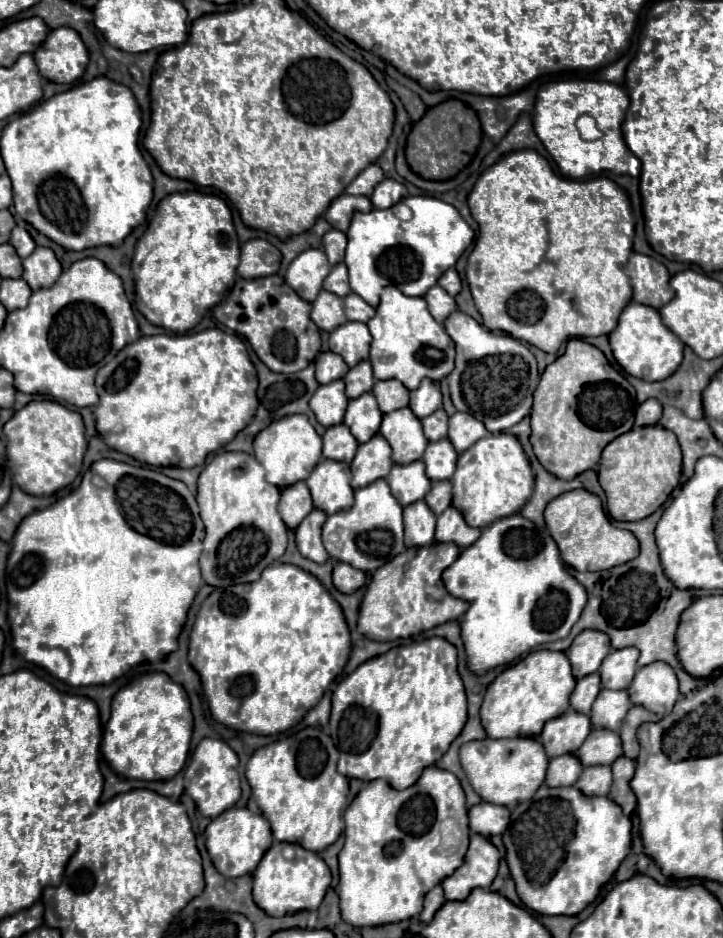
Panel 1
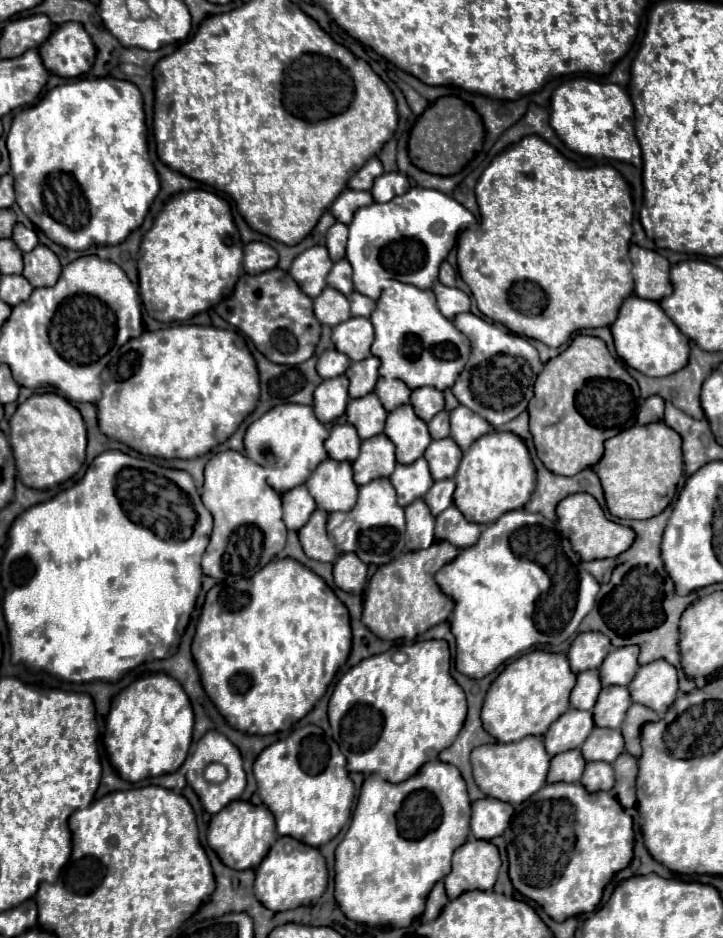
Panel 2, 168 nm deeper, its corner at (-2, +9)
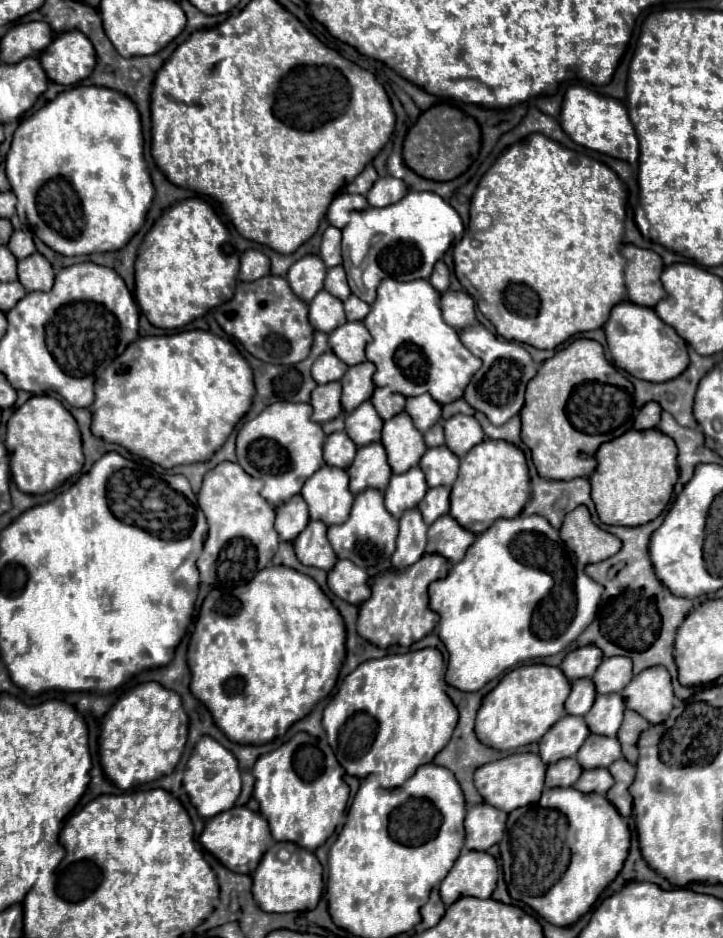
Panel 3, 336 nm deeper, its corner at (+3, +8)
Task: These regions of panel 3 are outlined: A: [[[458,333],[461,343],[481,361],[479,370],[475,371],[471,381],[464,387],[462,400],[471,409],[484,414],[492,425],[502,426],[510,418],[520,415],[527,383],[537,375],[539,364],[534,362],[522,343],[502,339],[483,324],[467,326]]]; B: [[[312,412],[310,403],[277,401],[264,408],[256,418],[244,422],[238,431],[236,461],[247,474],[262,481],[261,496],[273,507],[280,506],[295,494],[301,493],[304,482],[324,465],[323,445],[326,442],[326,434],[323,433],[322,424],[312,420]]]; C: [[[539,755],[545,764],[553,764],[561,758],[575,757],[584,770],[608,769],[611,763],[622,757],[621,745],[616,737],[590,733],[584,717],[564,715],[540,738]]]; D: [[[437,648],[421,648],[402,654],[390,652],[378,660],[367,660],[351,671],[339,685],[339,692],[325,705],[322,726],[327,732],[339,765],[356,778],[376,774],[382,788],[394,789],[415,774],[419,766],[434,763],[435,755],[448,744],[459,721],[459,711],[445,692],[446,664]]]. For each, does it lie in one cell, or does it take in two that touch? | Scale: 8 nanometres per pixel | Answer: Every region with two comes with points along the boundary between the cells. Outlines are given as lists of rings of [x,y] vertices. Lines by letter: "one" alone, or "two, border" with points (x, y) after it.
A: one
B: one
C: two, border (589, 732), (582, 744), (574, 756)
D: one

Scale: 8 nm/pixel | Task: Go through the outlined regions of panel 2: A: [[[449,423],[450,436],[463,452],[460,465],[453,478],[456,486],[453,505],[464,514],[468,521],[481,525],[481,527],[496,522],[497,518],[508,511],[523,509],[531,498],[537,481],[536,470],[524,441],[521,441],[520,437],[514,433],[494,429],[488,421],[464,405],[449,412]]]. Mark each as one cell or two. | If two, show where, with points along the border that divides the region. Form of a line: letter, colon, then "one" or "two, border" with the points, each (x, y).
A: two, border (493, 429), (480, 436), (463, 452)

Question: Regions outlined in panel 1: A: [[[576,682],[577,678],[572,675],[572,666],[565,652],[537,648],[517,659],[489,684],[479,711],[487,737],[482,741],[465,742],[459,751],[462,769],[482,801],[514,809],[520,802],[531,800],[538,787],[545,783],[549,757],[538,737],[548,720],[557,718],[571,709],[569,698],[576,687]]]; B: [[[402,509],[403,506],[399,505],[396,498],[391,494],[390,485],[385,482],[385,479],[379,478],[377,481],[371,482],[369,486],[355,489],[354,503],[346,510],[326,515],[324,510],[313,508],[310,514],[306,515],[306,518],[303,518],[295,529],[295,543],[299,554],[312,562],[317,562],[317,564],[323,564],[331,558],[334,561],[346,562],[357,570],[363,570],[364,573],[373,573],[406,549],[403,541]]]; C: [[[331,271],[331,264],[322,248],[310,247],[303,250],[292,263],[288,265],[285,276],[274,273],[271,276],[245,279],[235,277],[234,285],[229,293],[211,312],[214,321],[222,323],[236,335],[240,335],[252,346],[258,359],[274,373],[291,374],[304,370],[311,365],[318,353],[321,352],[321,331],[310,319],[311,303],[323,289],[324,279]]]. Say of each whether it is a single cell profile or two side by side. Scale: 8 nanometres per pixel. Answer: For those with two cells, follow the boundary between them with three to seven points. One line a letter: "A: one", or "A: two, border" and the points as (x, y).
A: two, border (487, 737), (535, 736), (537, 738)
B: two, border (327, 515), (321, 528), (320, 539), (330, 557)
C: two, border (283, 276), (284, 280), (295, 292), (310, 303)

